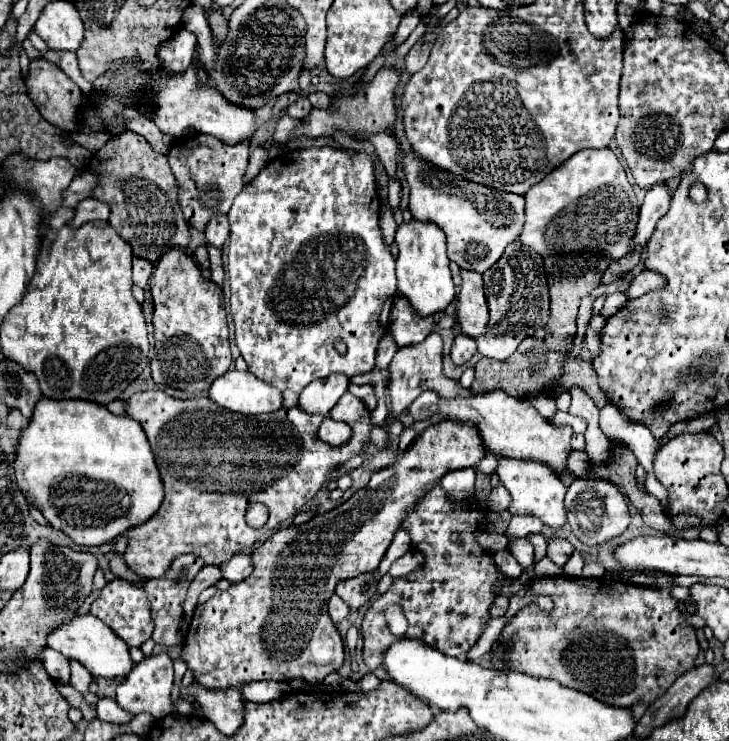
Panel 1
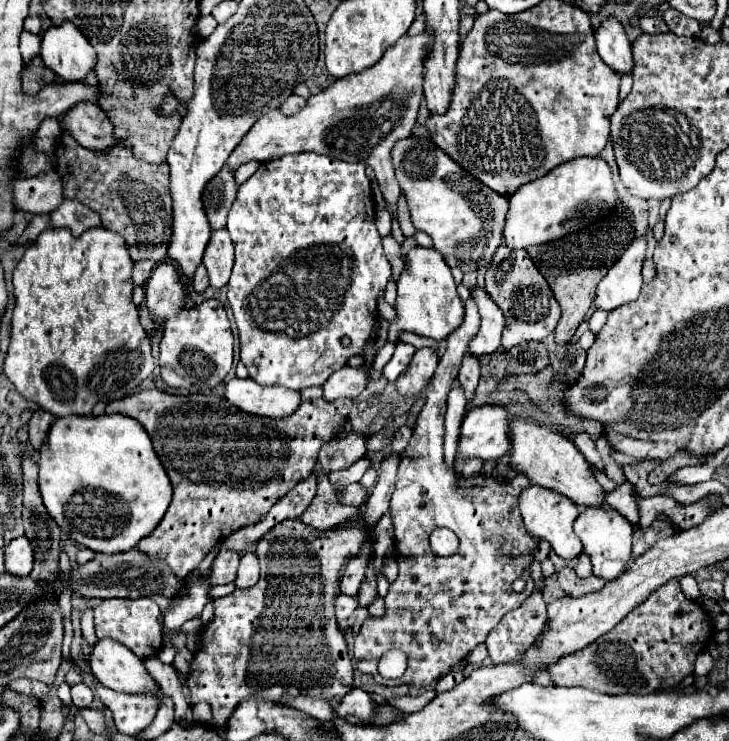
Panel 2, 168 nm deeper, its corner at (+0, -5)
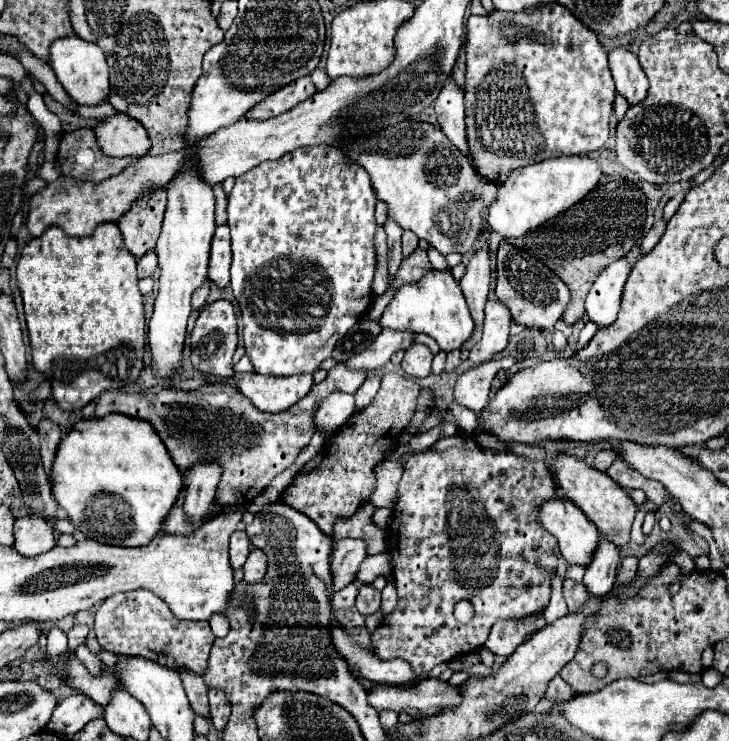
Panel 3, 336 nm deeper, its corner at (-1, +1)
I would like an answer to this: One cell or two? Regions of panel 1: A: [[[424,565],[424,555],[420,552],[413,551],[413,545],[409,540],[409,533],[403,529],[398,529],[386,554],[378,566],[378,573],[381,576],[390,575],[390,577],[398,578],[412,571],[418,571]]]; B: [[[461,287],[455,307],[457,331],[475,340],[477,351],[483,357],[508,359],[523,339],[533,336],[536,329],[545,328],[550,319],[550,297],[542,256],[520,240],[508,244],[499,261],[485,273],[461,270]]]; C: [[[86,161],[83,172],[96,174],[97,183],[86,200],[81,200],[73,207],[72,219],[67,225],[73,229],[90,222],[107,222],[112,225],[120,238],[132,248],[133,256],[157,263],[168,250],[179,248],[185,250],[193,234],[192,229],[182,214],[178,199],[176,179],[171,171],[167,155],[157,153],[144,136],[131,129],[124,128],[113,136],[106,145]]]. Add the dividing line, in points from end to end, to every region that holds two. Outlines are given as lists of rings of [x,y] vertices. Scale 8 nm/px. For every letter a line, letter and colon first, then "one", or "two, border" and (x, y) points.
A: two, border (412, 551), (402, 554), (389, 567), (388, 572)
B: two, border (483, 274), (482, 285), (489, 316), (486, 331), (475, 340)
C: two, border (89, 196), (103, 201), (107, 205), (109, 211), (107, 221)

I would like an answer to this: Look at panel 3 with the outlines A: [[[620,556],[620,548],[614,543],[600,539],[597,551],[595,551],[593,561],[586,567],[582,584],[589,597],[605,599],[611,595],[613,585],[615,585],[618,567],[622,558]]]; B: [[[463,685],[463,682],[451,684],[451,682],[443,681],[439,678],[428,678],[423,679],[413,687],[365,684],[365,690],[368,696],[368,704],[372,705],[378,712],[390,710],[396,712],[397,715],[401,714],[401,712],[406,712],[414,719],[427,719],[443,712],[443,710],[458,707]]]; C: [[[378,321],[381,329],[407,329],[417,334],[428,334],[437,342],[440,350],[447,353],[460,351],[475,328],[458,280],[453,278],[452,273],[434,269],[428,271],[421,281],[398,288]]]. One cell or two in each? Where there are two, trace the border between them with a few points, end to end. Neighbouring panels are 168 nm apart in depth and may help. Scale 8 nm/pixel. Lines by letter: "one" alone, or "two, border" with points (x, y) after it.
A: one
B: one
C: one

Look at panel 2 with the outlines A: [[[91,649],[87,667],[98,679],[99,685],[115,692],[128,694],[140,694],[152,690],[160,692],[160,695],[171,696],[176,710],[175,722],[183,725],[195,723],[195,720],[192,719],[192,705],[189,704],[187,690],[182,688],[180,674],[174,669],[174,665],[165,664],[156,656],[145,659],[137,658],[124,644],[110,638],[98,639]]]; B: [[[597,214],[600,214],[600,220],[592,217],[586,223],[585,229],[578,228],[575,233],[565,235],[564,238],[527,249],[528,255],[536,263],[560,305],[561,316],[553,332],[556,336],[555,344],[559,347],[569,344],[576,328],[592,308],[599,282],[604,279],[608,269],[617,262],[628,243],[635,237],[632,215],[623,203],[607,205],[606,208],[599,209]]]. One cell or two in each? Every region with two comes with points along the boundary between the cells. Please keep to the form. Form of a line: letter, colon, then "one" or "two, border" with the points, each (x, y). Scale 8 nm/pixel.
A: two, border (143, 659), (143, 667), (154, 680), (159, 691)
B: one

